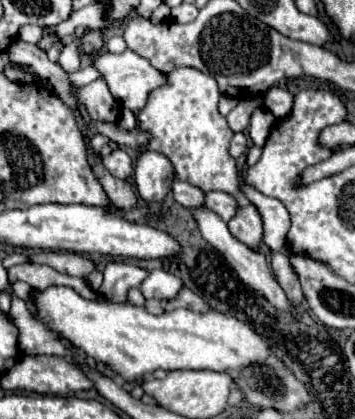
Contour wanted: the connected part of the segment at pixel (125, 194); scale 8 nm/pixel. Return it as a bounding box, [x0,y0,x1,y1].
[89,152,137,208]

